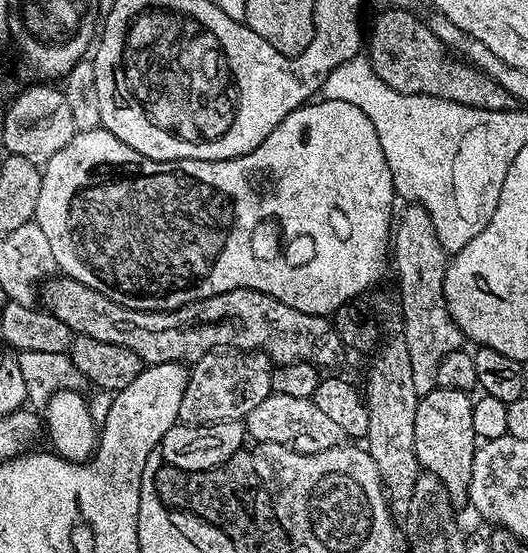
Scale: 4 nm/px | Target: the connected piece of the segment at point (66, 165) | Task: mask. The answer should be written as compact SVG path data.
M324 98L319 101L302 105L294 112L290 112L290 116L286 116L286 120L282 120L282 124L278 124L278 128L274 128L274 132L270 132L270 136L266 136L266 140L262 140L262 144L258 144L258 148L254 148L254 152L250 152L241 158L231 158L230 160L174 160L173 162L159 162L158 160L150 160L150 156L142 156L142 152L134 152L134 148L130 148L130 144L122 144L122 140L118 140L118 136L114 136L109 130L97 128L79 131L70 140L70 144L66 144L66 148L54 152L54 156L50 156L50 160L44 163L42 167L42 192L38 192L38 208L36 209L34 220L38 224L38 228L42 228L42 233L45 234L47 242L50 243L50 252L54 252L54 260L57 267L67 277L78 280L82 284L102 292L102 296L110 296L110 300L114 300L114 304L122 304L131 310L177 310L191 302L197 302L210 296L218 296L222 292L257 290L278 299L282 304L286 304L290 308L298 308L298 312L331 316L335 314L342 304L364 296L360 294L366 293L371 286L378 285L384 278L384 269L389 269L390 239L394 229L392 201L397 201L398 195L392 183L392 173L390 172L390 164L386 160L386 152L382 152L382 144L378 144L378 132L374 128L374 124L370 124L370 116L366 116L366 112L362 112L362 108L351 106L343 100Z

